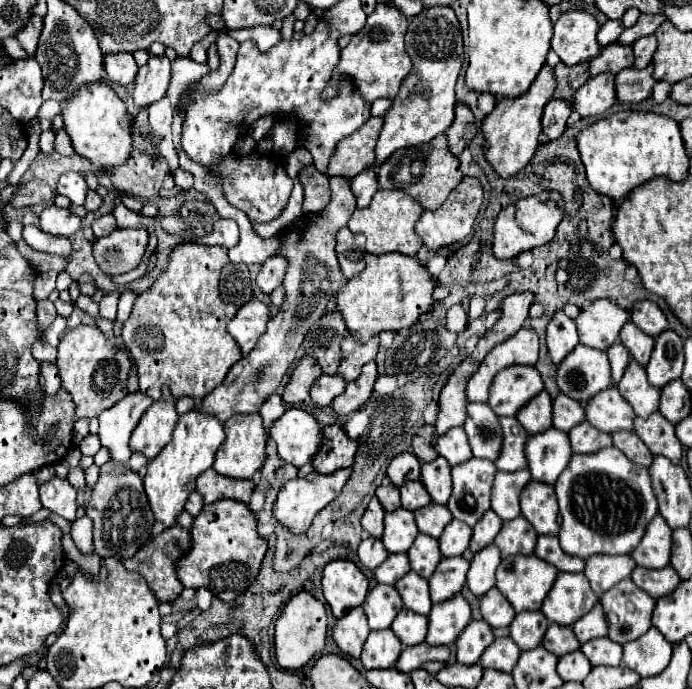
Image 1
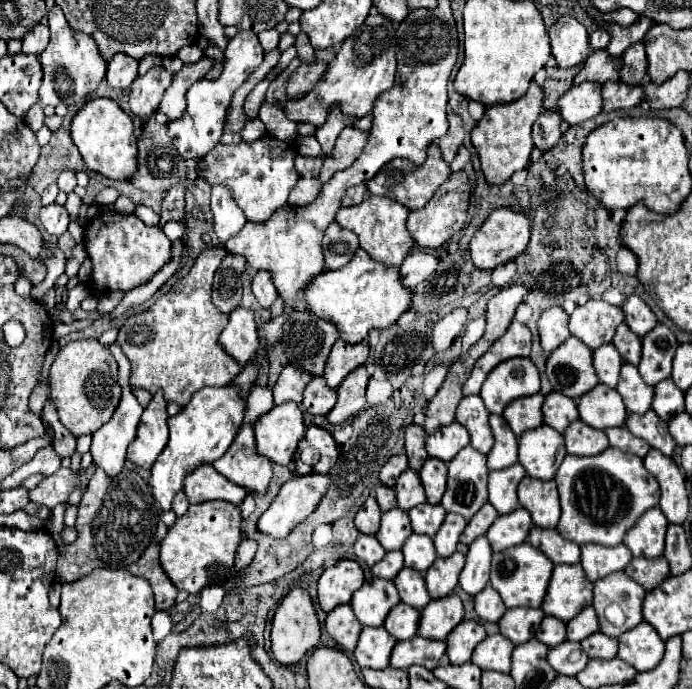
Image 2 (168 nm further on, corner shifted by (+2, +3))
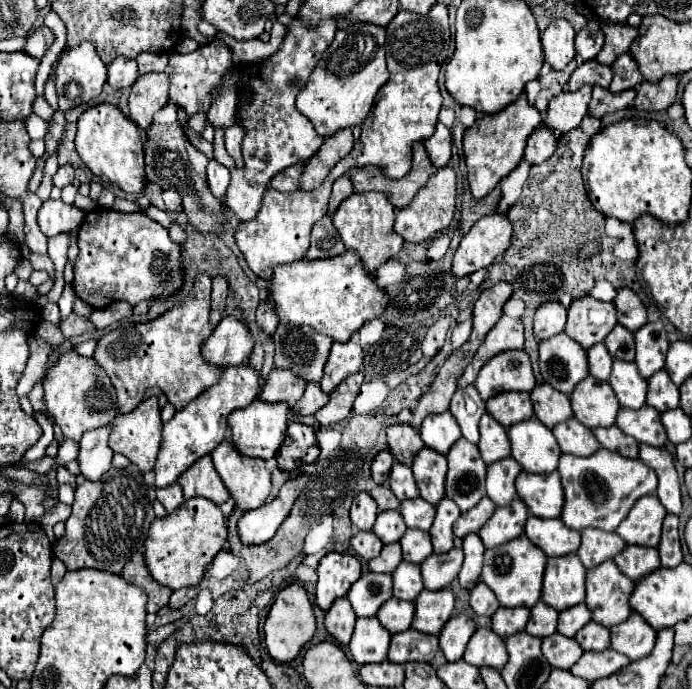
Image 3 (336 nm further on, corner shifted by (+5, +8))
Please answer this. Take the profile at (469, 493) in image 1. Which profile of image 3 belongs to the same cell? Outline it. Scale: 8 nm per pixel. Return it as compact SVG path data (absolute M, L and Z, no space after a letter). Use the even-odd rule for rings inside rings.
M457 439L447 453L449 471L445 483L445 495L453 499L461 511L475 507L485 495L487 465L483 463L479 449L467 439Z

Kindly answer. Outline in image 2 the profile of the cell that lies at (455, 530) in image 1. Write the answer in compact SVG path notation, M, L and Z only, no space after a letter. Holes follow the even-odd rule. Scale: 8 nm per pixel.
M448 514L442 522L440 530L434 536L434 544L438 550L438 556L452 556L456 552L456 544L460 540L460 534L466 528L466 520L458 514Z

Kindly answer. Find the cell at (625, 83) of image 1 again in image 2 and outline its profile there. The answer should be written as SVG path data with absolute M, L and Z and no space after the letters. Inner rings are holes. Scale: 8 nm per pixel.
M606 82L602 86L602 98L604 98L604 112L620 110L620 108L632 108L644 100L644 88L640 84L628 86L616 82Z

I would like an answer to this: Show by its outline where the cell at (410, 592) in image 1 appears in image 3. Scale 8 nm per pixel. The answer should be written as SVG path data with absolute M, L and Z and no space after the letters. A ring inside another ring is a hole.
M401 561L399 567L393 571L393 597L415 601L421 589L423 589L423 581L421 581L419 565Z

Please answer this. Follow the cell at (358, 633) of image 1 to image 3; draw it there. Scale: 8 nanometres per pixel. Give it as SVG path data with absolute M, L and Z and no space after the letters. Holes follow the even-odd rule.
M341 597L327 611L327 615L325 615L325 627L327 627L329 635L335 637L337 643L347 645L349 639L351 639L351 635L353 635L355 619L357 619L357 615L355 615L349 599Z

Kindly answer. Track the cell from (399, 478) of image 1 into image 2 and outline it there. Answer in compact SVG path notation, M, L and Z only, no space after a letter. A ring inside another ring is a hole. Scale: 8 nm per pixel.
M398 454L398 456L392 456L386 464L384 464L384 468L380 470L380 482L384 484L384 486L394 486L396 484L396 480L398 480L398 476L404 472L408 468L408 460L406 460L406 454Z

